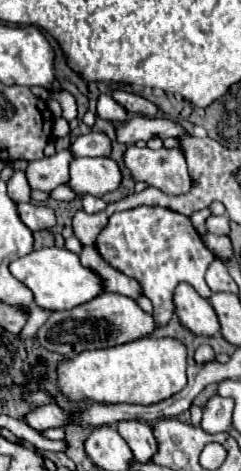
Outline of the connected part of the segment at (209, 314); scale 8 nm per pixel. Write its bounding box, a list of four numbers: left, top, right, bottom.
[174,282,220,336]

